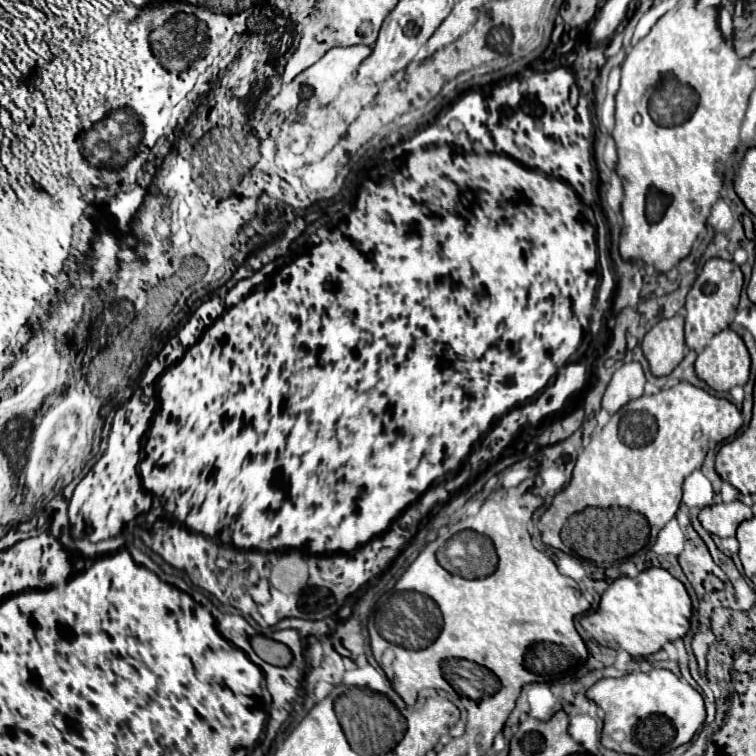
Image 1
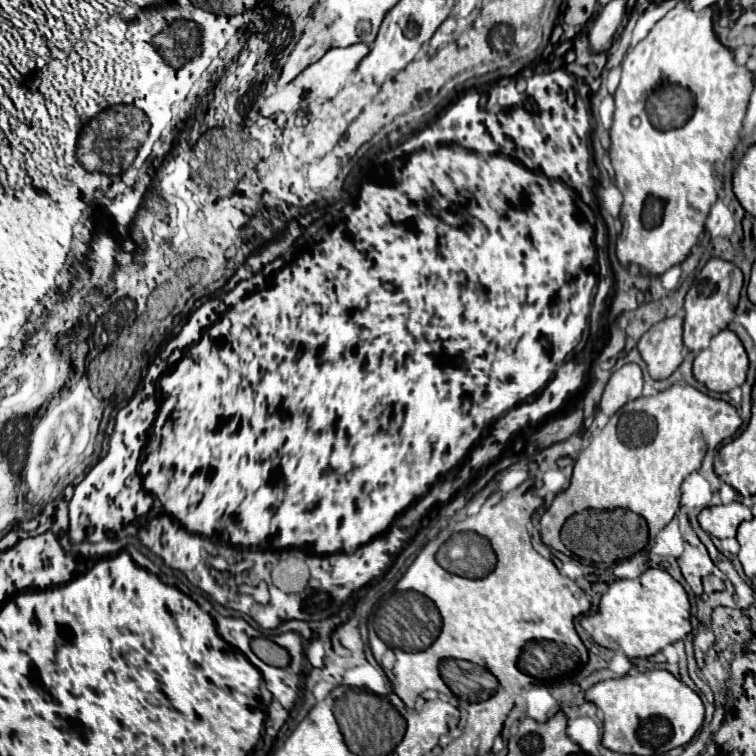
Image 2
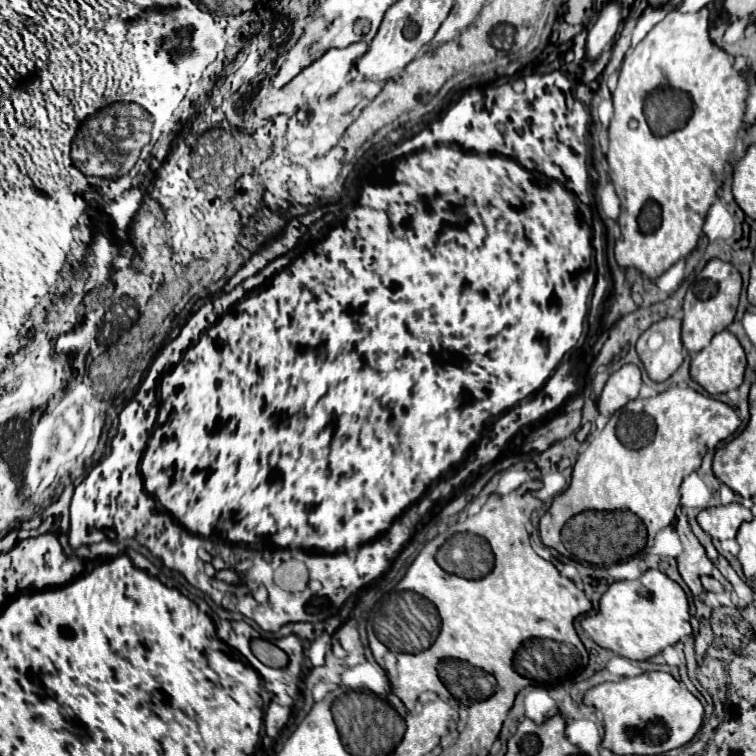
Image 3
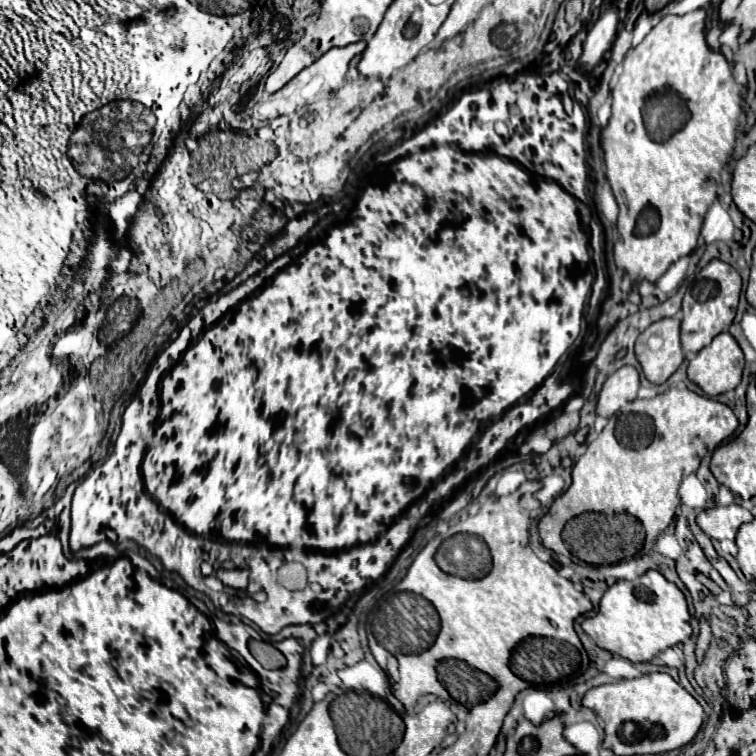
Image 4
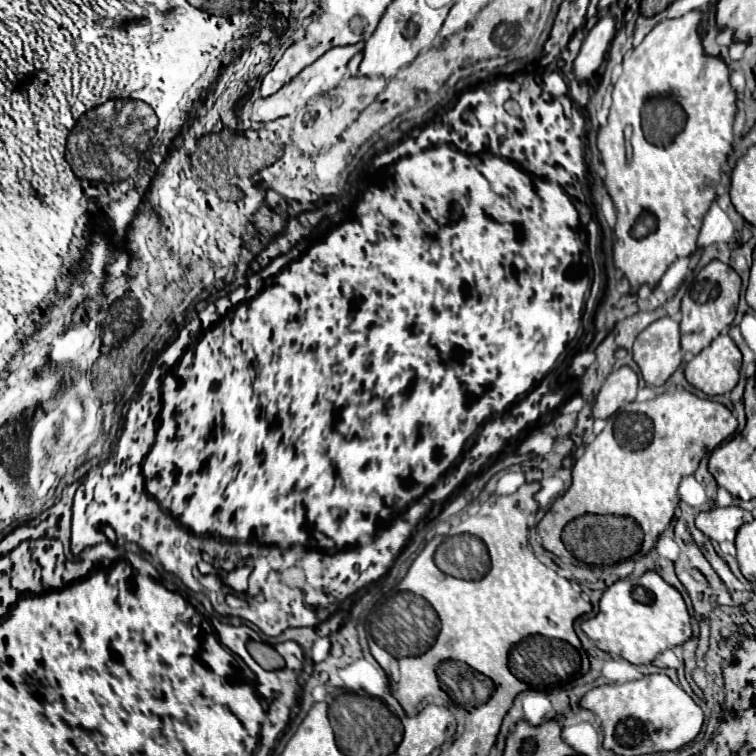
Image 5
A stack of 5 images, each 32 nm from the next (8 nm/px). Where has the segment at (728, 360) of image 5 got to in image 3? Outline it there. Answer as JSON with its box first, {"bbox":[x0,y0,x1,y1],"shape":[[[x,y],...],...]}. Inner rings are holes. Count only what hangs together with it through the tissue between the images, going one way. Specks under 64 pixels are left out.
{"bbox":[690,330,744,394],"shape":[[[728,330],[716,334],[710,346],[700,350],[692,358],[690,366],[692,378],[710,394],[720,394],[738,388],[744,380],[744,370],[744,348],[740,346],[738,338]]]}

